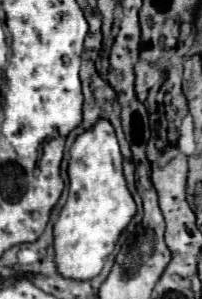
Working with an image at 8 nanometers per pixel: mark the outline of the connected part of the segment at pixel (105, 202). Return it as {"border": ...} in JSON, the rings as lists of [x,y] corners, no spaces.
{"border":[[[101,118],[85,130],[81,136],[77,136],[75,144],[69,150],[69,198],[63,206],[63,212],[59,214],[55,222],[55,264],[59,274],[73,280],[89,280],[97,276],[105,264],[105,258],[113,252],[113,246],[119,238],[119,234],[127,228],[131,218],[135,216],[135,200],[127,188],[125,176],[123,176],[123,158],[119,152],[119,142],[115,136],[115,128],[111,122]]]}

